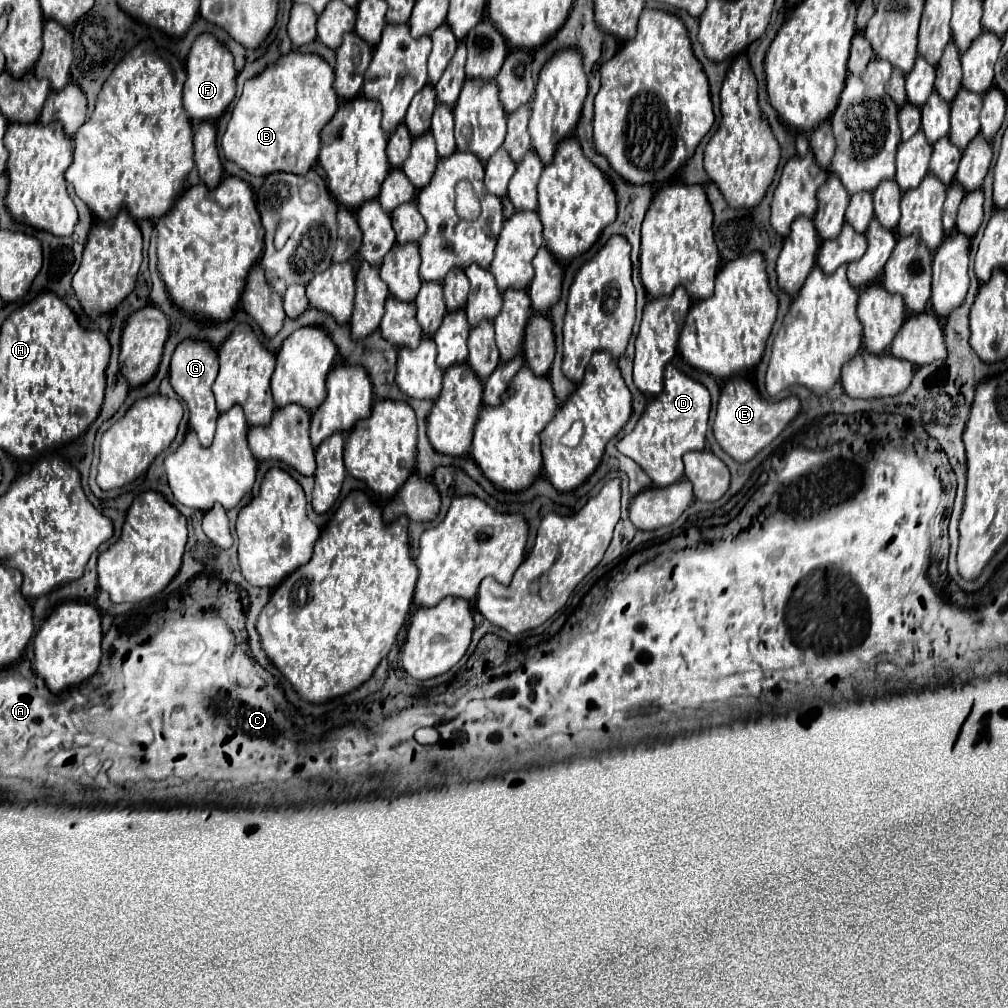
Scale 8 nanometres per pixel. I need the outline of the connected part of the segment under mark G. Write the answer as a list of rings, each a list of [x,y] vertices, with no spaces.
[[[184,339],[172,355],[170,365],[170,383],[174,391],[186,401],[190,411],[190,427],[198,433],[198,439],[202,445],[210,445],[214,431],[216,431],[216,419],[218,409],[214,405],[214,393],[212,385],[218,377],[218,353],[208,341],[196,341],[196,339]]]

